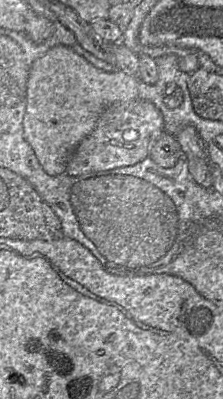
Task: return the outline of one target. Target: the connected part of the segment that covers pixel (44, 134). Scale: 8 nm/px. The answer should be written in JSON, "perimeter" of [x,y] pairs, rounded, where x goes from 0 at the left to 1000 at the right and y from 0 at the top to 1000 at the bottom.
{"perimeter":[[[251,113],[139,163],[117,226],[103,331],[193,426],[229,441],[287,434],[300,409],[363,353],[413,328],[453,283],[489,266],[614,246],[614,193],[552,178],[475,180],[430,170],[318,118]]]}

